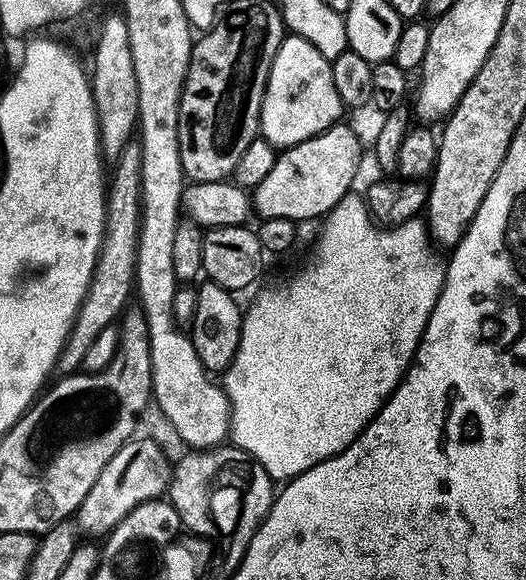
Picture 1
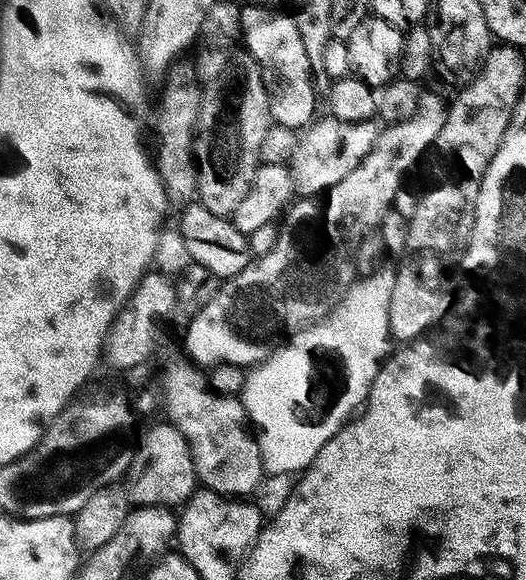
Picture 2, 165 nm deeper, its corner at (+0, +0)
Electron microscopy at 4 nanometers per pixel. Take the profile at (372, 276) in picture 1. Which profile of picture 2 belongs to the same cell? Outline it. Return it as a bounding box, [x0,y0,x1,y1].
[242,270,396,477]

